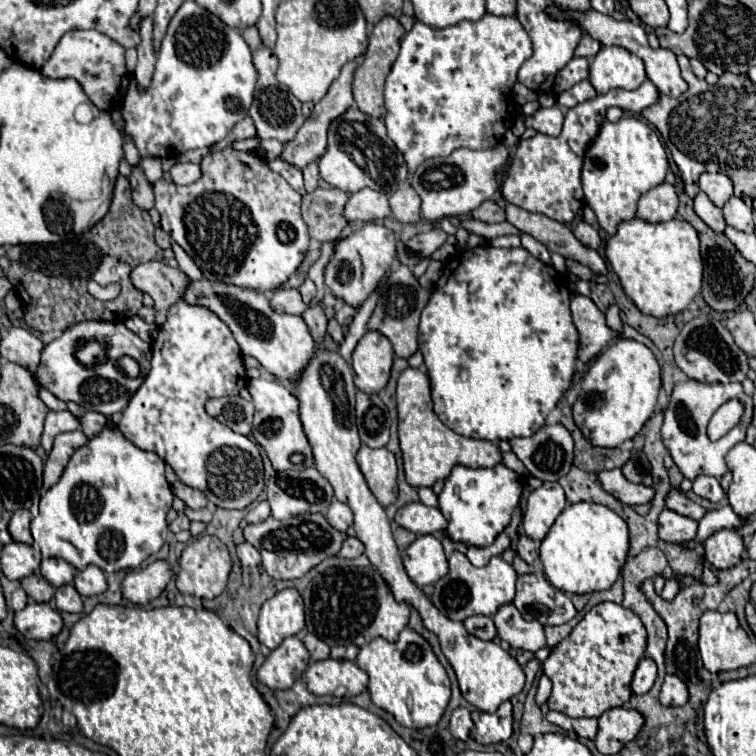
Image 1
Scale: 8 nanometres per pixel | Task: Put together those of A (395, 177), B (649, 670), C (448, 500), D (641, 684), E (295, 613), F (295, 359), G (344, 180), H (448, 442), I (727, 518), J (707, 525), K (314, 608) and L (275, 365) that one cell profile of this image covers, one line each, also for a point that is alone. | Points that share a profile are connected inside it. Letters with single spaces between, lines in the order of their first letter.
A G
B D
C
E
F L
H
I J
K

